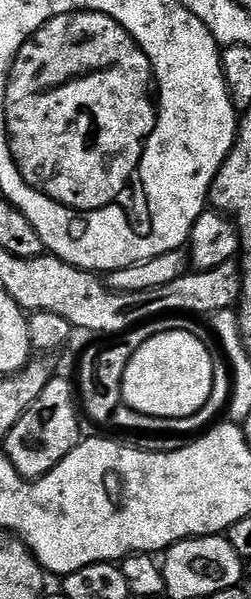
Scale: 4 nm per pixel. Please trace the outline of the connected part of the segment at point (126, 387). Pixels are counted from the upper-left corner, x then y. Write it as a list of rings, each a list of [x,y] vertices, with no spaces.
[[[174,326],[170,332],[158,333],[143,342],[140,350],[132,354],[128,370],[124,370],[122,403],[134,412],[144,414],[150,420],[179,420],[194,415],[212,394],[214,385],[214,363],[210,353],[211,345],[185,327]]]

